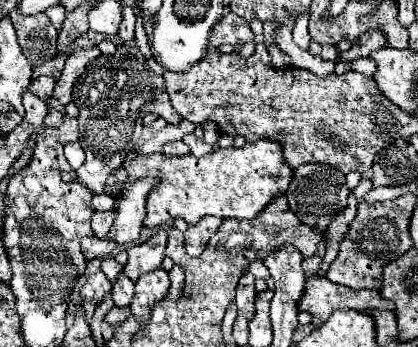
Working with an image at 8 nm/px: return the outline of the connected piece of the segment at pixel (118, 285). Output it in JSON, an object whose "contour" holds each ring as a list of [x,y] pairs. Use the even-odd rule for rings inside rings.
{"contour":[[[121,273],[119,279],[115,281],[111,295],[113,295],[113,301],[115,301],[117,307],[129,307],[131,305],[131,301],[133,301],[133,283],[125,273]]]}

